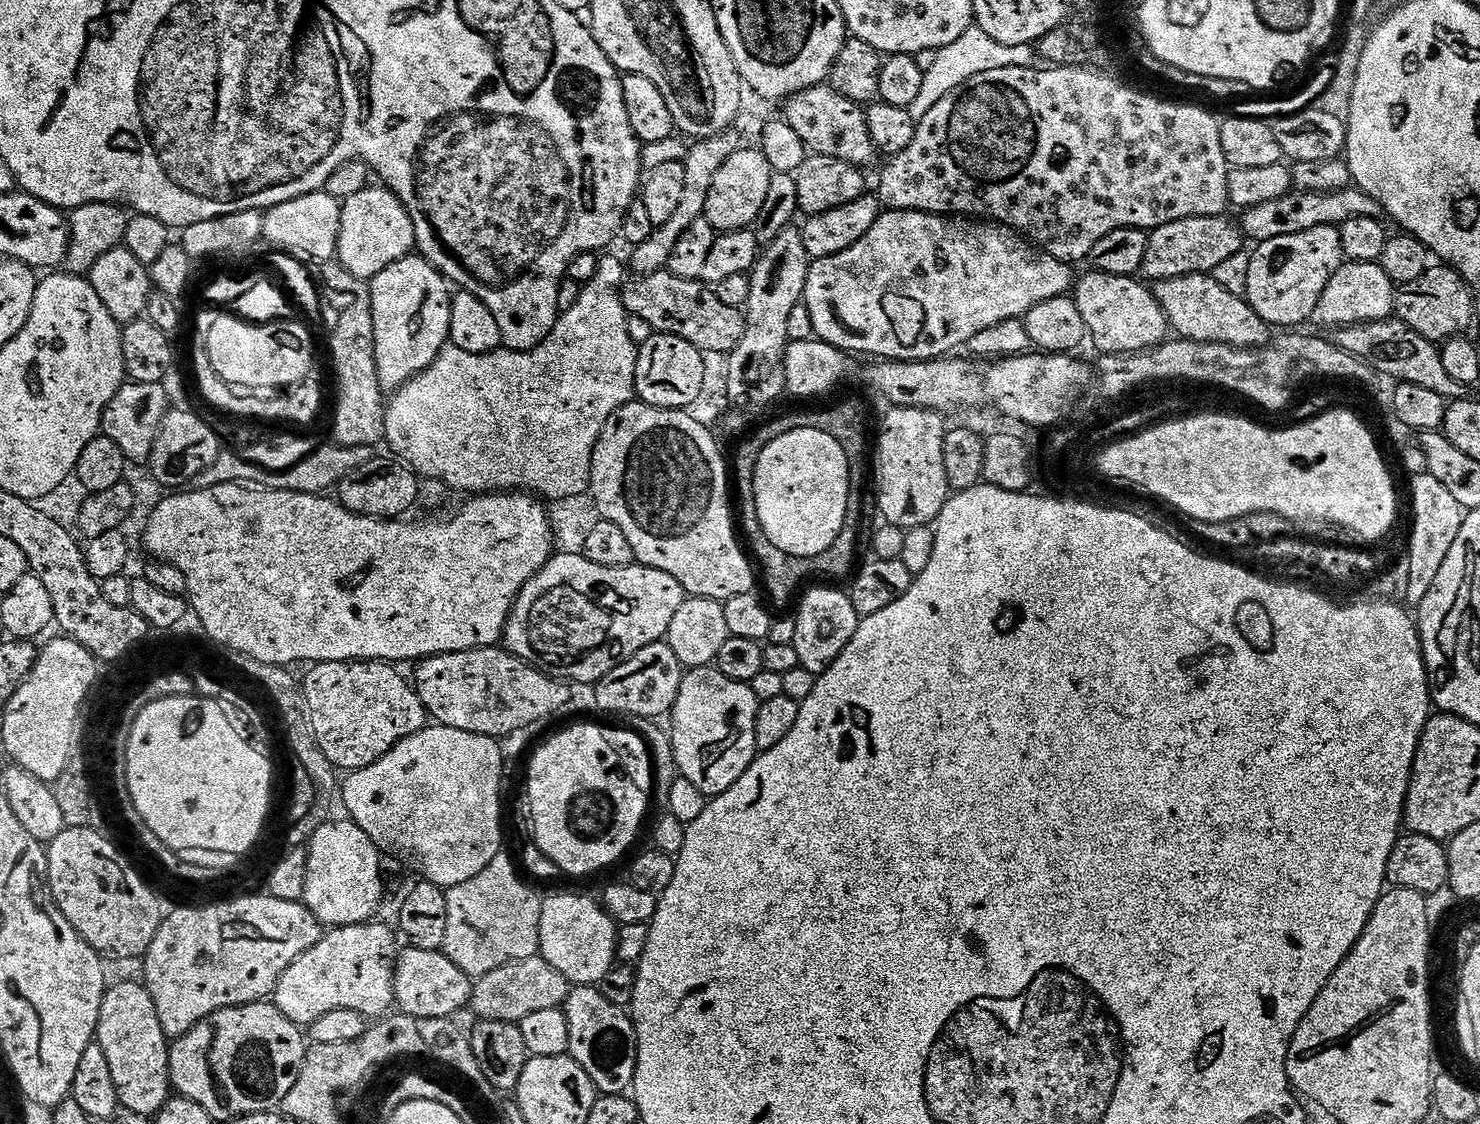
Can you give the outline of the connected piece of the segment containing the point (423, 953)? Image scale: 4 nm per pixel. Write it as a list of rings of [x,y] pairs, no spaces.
[[[411,946],[397,955],[394,974],[394,1004],[401,1013],[413,1019],[446,1019],[455,1017],[455,1012],[467,1009],[474,987],[473,977],[468,976],[443,951],[431,952]]]

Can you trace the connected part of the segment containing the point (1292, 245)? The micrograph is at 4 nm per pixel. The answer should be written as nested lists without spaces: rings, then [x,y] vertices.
[[[1334,224],[1262,240],[1255,248],[1256,253],[1248,260],[1248,273],[1244,276],[1242,292],[1248,305],[1258,315],[1265,318],[1280,316],[1276,322],[1274,320],[1276,328],[1284,328],[1280,330],[1295,329],[1295,324],[1311,317],[1326,282],[1330,282],[1345,259],[1339,240],[1339,227]]]

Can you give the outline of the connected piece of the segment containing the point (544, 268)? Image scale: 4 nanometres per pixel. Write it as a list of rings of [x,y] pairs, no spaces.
[[[414,194],[412,198],[401,198],[410,204],[408,212],[414,212],[414,218],[410,221],[412,235],[416,237],[415,251],[423,256],[428,264],[435,264],[443,275],[449,285],[455,286],[458,282],[462,282],[462,290],[465,286],[470,286],[467,295],[471,299],[480,300],[488,307],[488,312],[492,315],[492,320],[496,323],[496,328],[500,331],[500,336],[504,339],[503,347],[510,352],[530,352],[532,349],[537,348],[538,345],[546,339],[552,332],[553,326],[556,325],[558,313],[561,311],[562,303],[560,304],[560,283],[565,279],[566,273],[569,271],[569,264],[562,264],[563,272],[556,272],[556,262],[552,260],[552,264],[546,260],[536,264],[534,272],[528,274],[524,280],[520,280],[514,286],[508,286],[508,290],[496,292],[492,294],[492,290],[484,290],[480,286],[476,286],[468,276],[464,276],[460,272],[460,268],[456,266],[456,262],[450,258],[443,258],[439,260],[436,258],[438,255],[438,234],[436,238],[432,236],[430,226],[426,224],[424,216],[416,210],[416,202],[414,202]]]

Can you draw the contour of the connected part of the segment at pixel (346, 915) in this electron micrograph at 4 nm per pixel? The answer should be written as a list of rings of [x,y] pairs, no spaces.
[[[325,819],[306,845],[308,865],[302,903],[316,915],[321,925],[332,928],[369,923],[384,896],[380,849],[352,819],[343,819]]]

